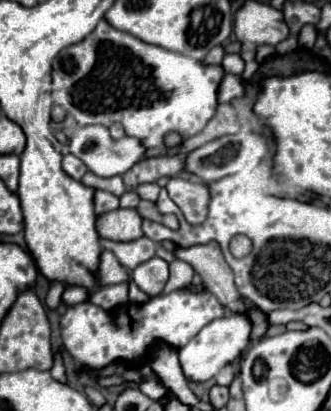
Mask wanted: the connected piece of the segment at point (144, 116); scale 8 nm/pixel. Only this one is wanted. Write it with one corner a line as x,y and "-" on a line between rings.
101,19
95,31
81,43
65,47
53,59
51,67
55,105
67,111
79,125
111,127
119,121
125,127
125,135
143,143
145,157
165,157
165,135
169,133
179,133
185,141
187,137
203,131
219,107
219,85
225,75
221,65
205,65
203,61
191,59
187,55
163,49
159,45
149,45
125,31
111,27
105,19

